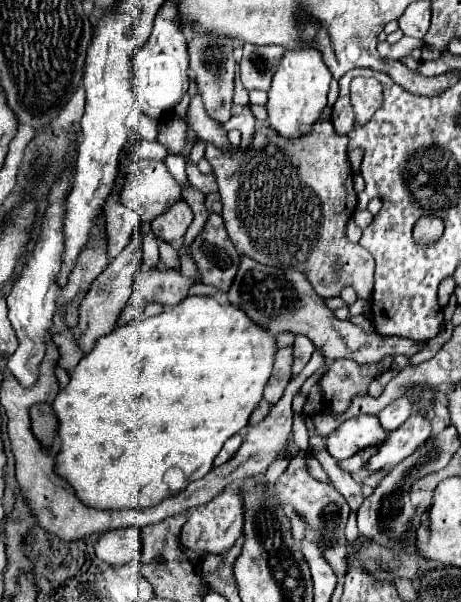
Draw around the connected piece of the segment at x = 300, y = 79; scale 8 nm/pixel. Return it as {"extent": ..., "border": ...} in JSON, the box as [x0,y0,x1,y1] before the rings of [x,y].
{"extent":[265,44,331,140],"border":[[[303,44],[299,50],[289,50],[269,88],[269,100],[265,104],[269,114],[269,128],[287,140],[295,140],[309,134],[315,122],[319,120],[323,108],[327,106],[329,82],[331,72],[325,68],[319,50],[315,50],[311,44]]]}

